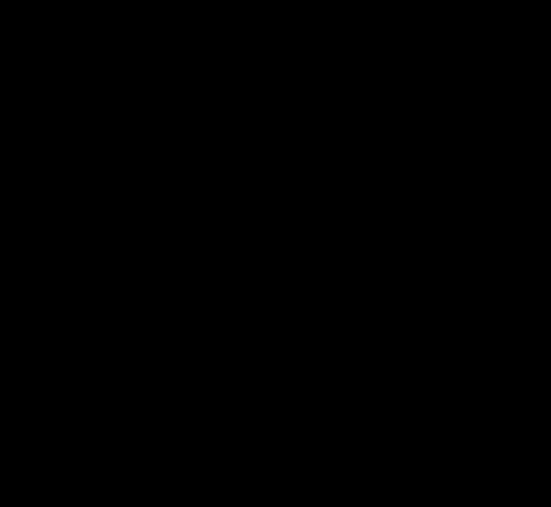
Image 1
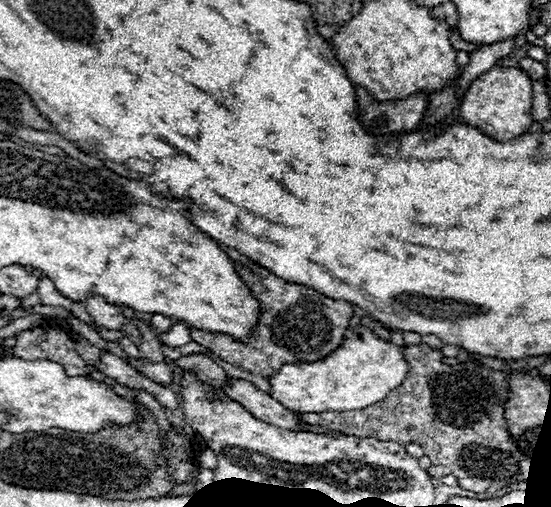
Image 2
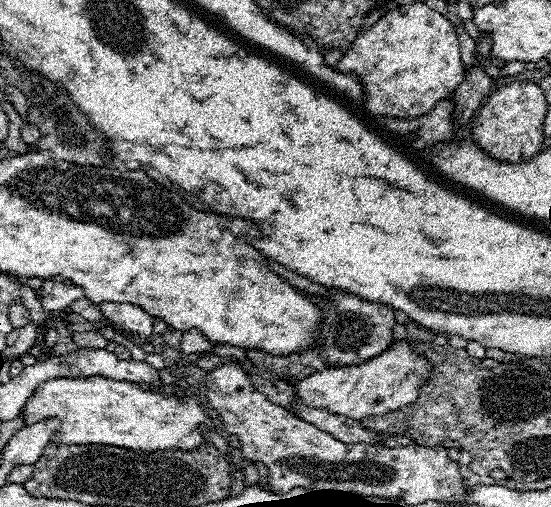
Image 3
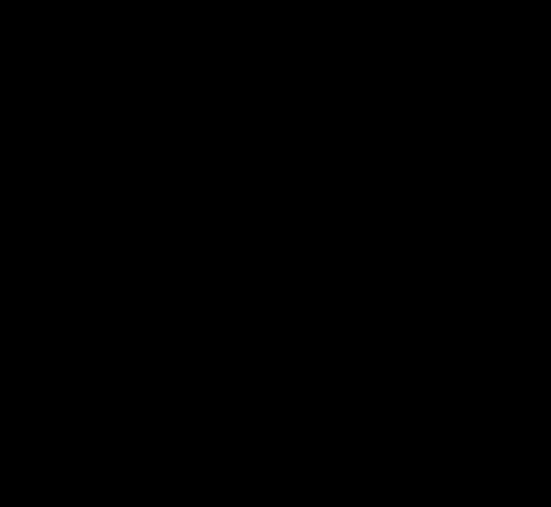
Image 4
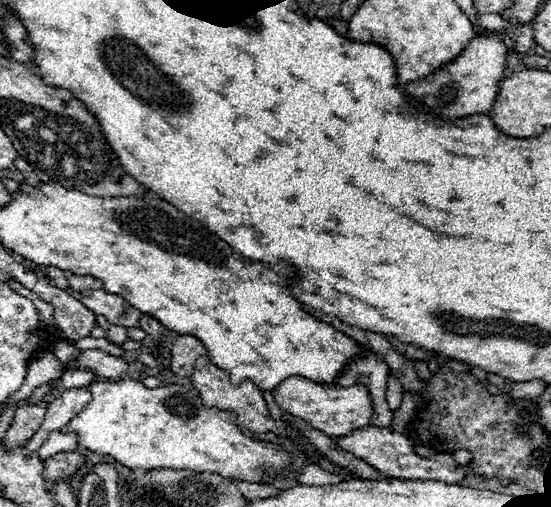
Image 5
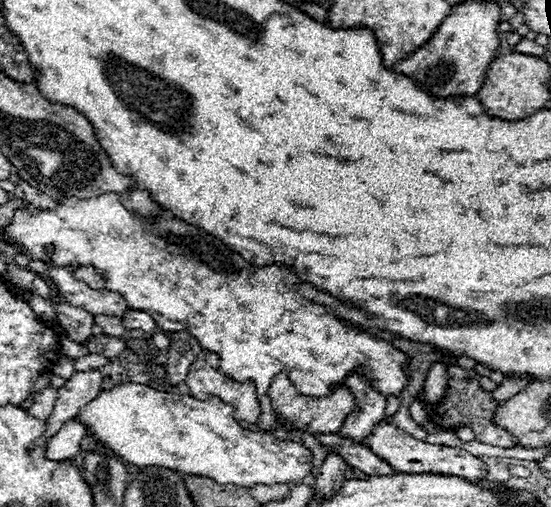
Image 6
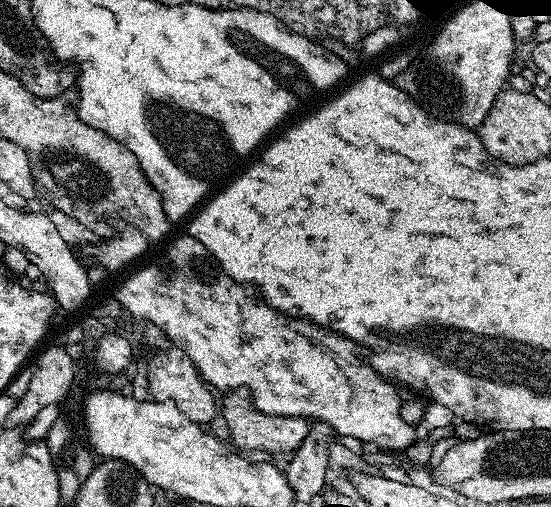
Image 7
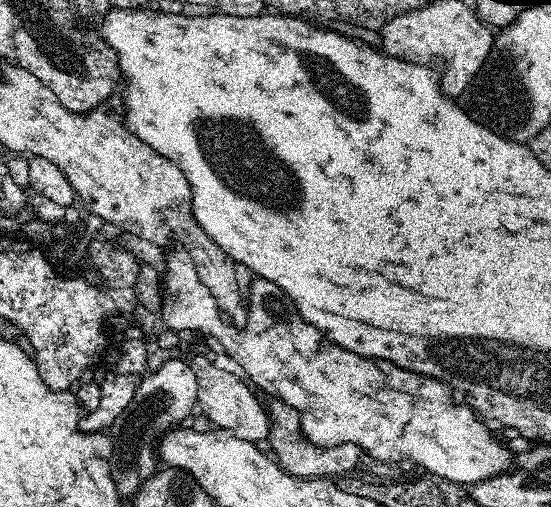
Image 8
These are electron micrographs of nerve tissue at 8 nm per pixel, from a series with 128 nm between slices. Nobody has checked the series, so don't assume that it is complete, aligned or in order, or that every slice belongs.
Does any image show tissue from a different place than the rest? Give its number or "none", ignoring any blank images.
none

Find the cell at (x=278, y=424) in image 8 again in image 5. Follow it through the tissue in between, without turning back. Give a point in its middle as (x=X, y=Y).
(x=336, y=411)

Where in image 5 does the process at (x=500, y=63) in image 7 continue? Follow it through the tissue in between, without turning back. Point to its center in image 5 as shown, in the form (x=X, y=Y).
(x=469, y=85)

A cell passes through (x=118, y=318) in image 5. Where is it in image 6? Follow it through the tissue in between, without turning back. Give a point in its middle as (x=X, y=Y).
(x=97, y=301)

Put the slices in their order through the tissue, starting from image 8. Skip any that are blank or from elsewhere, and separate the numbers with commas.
8, 7, 6, 5, 3, 2

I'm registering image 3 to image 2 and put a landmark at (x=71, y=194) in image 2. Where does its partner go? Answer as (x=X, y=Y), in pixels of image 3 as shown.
(x=102, y=205)

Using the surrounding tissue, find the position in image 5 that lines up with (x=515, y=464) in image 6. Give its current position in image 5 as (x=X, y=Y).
(x=514, y=479)

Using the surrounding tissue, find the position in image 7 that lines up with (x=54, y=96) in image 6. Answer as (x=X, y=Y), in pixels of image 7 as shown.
(x=77, y=110)

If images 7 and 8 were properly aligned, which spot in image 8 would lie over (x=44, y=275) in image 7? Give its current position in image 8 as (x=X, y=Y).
(x=74, y=273)

